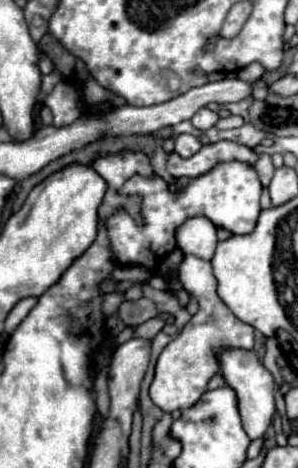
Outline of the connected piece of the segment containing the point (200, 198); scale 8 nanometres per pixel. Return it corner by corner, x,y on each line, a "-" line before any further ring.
232,161
232,163
220,163
212,171
192,179
188,187
180,193
168,191
166,181
160,177
130,177
122,193
136,193
142,197
142,217
144,223
136,225
134,219
120,211
114,217
108,219
108,233
112,239
112,251
116,255
116,261
122,265
144,265
150,269
152,275
174,275
176,267
180,265
184,253
178,249
174,231
178,225
182,225
188,217
204,215
208,217
216,227
224,227
226,231
234,235
246,235
254,229
256,219
260,215
260,193
262,185
256,175
256,171
244,163

